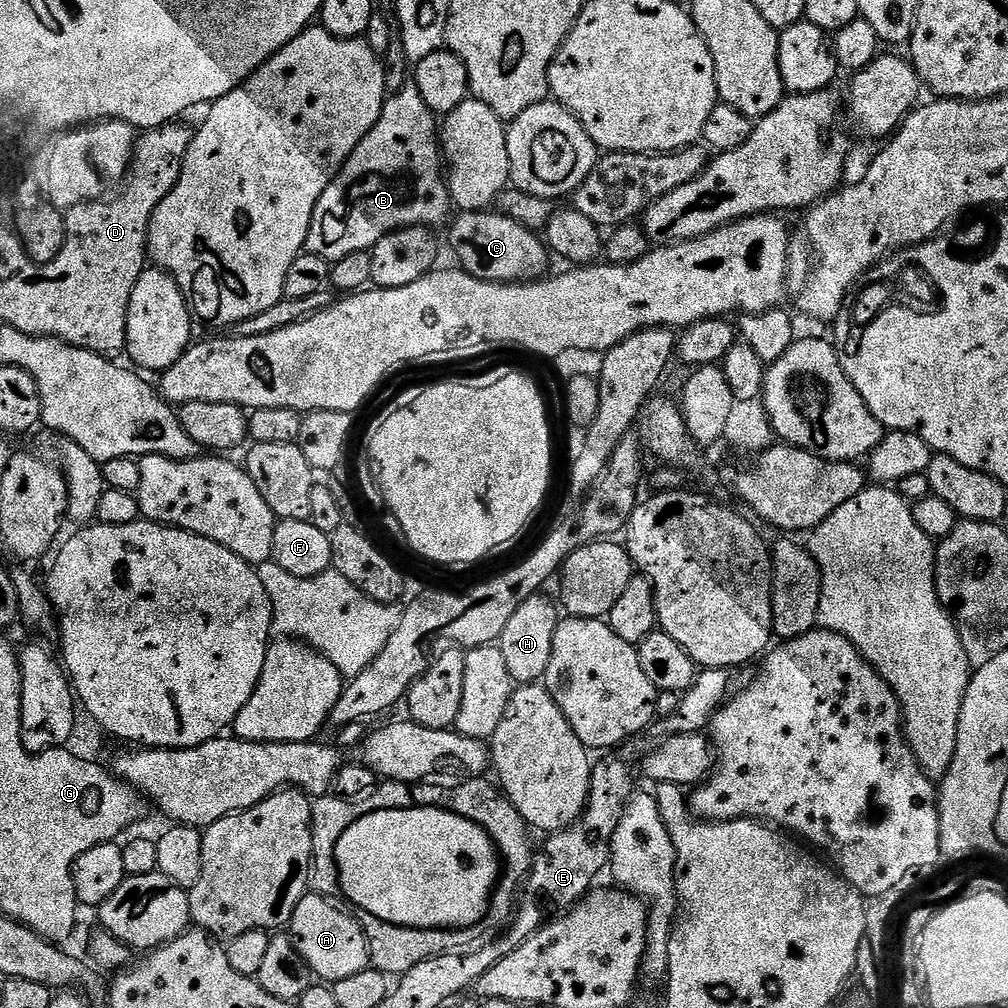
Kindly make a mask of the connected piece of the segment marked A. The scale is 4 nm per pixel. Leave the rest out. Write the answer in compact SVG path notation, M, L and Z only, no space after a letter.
M305 894L294 910L290 925L292 945L308 963L313 977L324 982L350 978L351 975L358 974L370 964L368 943L362 926L358 926L356 917L351 911L343 912L342 909L335 908L336 906L325 896Z

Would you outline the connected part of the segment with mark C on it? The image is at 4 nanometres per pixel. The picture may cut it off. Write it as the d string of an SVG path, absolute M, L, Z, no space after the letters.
M495 210L460 212L451 224L448 240L456 255L455 263L474 278L495 284L515 284L541 279L549 271L550 253L543 239Z

